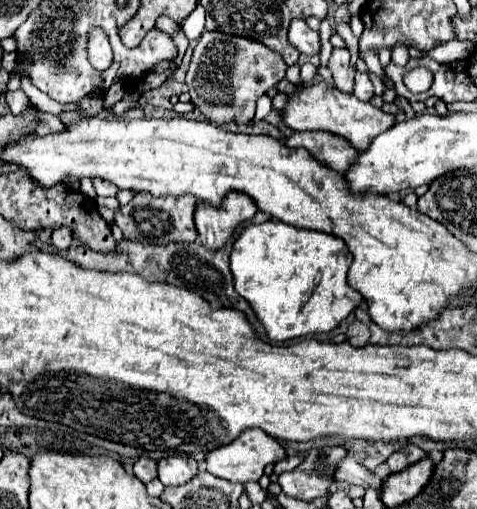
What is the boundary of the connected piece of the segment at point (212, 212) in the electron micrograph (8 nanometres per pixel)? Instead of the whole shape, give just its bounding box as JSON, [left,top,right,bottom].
[194,192,258,250]

